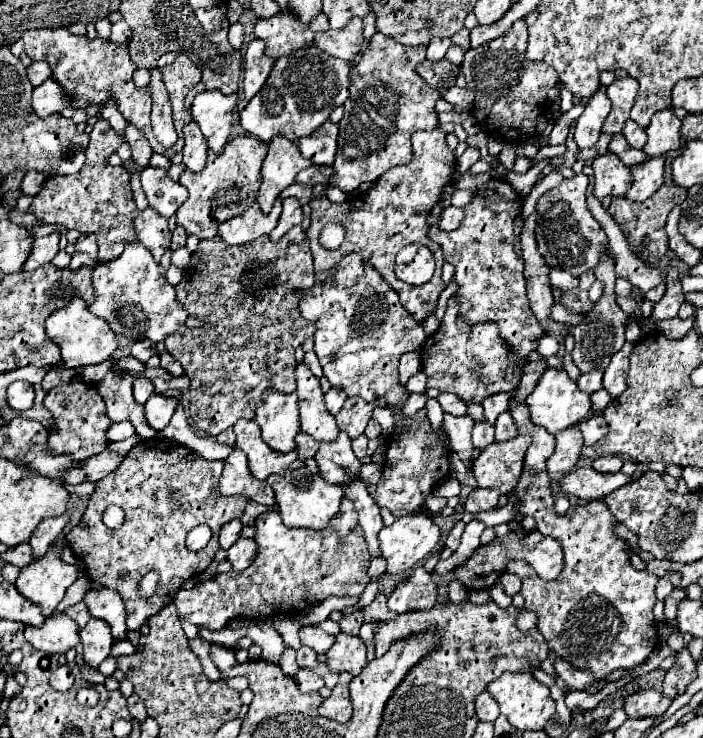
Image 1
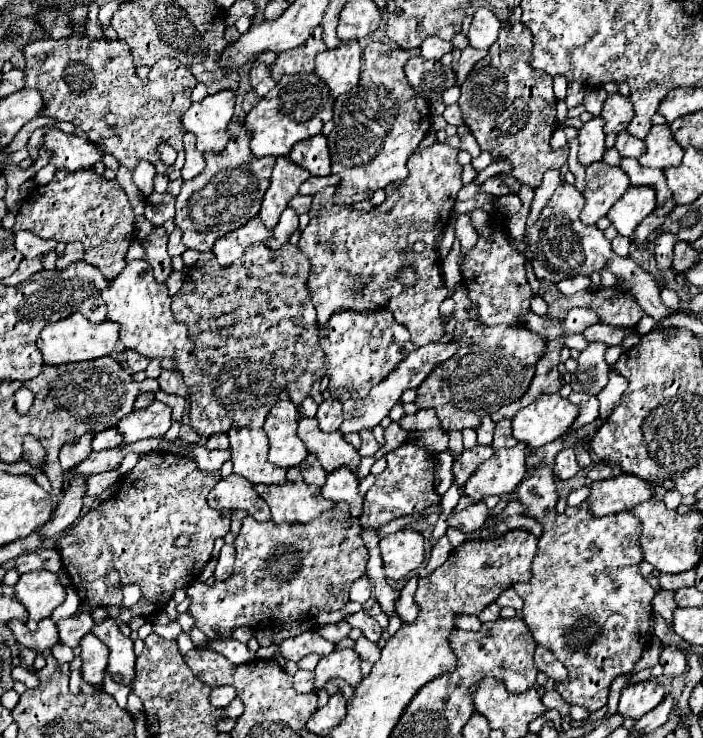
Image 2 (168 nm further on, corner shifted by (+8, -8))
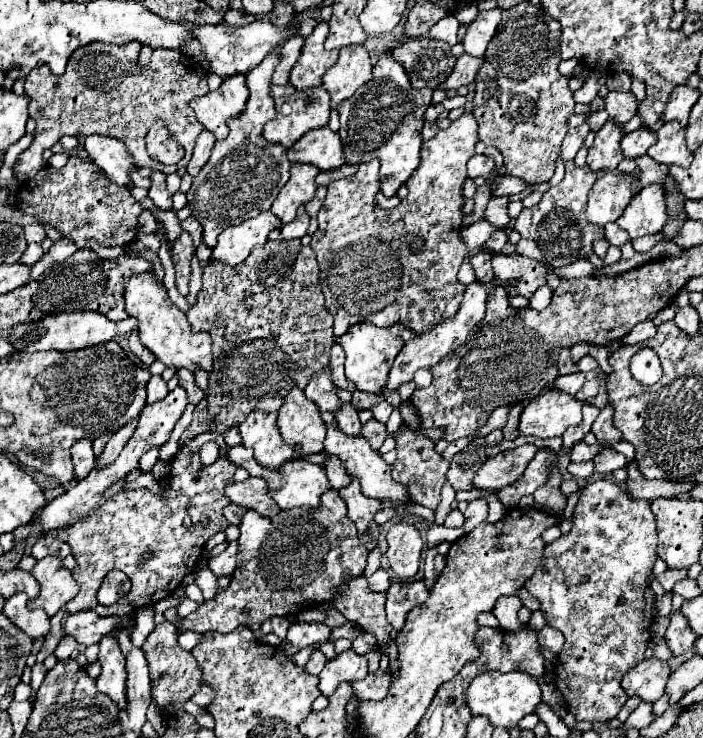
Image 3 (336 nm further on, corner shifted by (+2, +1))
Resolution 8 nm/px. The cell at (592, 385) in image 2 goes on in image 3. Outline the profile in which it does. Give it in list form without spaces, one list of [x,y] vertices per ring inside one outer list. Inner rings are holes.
[[[594,369],[586,373],[586,383],[582,385],[582,389],[576,393],[578,401],[596,405],[598,409],[602,409],[608,403],[608,393],[606,393],[606,379],[608,375],[602,369]]]

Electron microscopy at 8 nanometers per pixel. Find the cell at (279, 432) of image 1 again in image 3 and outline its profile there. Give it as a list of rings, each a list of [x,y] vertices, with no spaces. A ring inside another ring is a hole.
[[[294,387],[278,411],[278,429],[286,443],[300,447],[304,455],[322,453],[326,425],[320,419],[318,407]]]

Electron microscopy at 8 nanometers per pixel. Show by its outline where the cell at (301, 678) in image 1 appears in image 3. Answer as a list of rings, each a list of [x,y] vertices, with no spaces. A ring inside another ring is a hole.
[[[314,649],[314,653],[310,655],[310,659],[308,659],[304,671],[306,671],[308,675],[320,675],[320,671],[324,669],[324,663],[326,663],[326,657],[324,657],[320,651]]]

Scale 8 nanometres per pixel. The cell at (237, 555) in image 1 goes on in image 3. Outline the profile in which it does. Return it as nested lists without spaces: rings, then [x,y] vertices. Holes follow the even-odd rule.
[[[230,541],[224,553],[220,553],[208,561],[208,567],[212,569],[214,575],[230,577],[230,573],[234,573],[234,569],[236,569],[236,553],[238,553],[238,541]]]

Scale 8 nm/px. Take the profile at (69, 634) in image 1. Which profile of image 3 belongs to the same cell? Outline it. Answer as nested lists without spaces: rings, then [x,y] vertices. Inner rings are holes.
[[[24,593],[10,597],[2,613],[32,639],[40,639],[50,631],[50,617],[42,609],[28,609]]]

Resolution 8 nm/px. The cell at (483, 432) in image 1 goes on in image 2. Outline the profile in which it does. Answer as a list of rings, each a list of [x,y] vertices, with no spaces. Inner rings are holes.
[[[476,446],[472,450],[464,450],[456,460],[454,460],[454,482],[456,486],[464,486],[470,476],[476,472],[476,468],[486,462],[494,454],[492,446]]]

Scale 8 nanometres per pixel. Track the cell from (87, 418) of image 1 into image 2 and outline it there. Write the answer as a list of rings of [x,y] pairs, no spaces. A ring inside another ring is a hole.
[[[84,434],[78,440],[74,440],[70,444],[64,444],[64,448],[60,450],[60,464],[62,464],[64,474],[68,474],[68,470],[74,470],[80,462],[84,462],[84,458],[90,456],[92,436],[94,434]]]

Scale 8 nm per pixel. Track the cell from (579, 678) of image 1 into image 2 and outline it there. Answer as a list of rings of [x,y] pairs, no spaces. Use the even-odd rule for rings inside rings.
[[[538,646],[538,648],[536,648],[534,660],[536,660],[538,670],[540,670],[540,672],[546,672],[546,674],[548,674],[552,680],[556,680],[556,682],[560,682],[560,680],[564,680],[564,678],[568,676],[564,664],[552,654],[552,650],[548,650],[548,648],[544,648],[544,646]]]

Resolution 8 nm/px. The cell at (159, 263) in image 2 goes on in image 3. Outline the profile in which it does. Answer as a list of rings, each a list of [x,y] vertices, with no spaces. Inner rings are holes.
[[[182,231],[172,241],[172,261],[176,269],[176,287],[186,297],[188,295],[188,279],[190,279],[190,257],[194,255],[194,245],[190,241],[190,235]]]

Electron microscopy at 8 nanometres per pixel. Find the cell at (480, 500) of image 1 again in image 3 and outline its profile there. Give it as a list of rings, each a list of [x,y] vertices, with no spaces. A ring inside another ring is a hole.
[[[476,499],[472,503],[468,503],[468,509],[464,511],[464,517],[466,517],[466,523],[464,523],[464,531],[472,531],[474,527],[478,527],[480,523],[486,521],[488,517],[488,503],[486,499]]]

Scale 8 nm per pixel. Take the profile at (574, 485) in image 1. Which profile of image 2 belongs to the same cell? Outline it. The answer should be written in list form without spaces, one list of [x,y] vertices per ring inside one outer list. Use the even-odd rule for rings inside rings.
[[[618,474],[602,482],[592,482],[590,490],[588,504],[596,516],[630,510],[632,506],[654,496],[654,488],[648,482],[630,474]]]

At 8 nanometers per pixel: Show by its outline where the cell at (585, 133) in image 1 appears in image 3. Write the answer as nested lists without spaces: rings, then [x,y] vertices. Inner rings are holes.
[[[608,119],[600,131],[596,131],[596,139],[592,147],[588,149],[588,167],[592,171],[598,169],[616,169],[618,163],[624,159],[620,151],[620,139],[622,139],[622,129],[616,125],[612,119]]]

